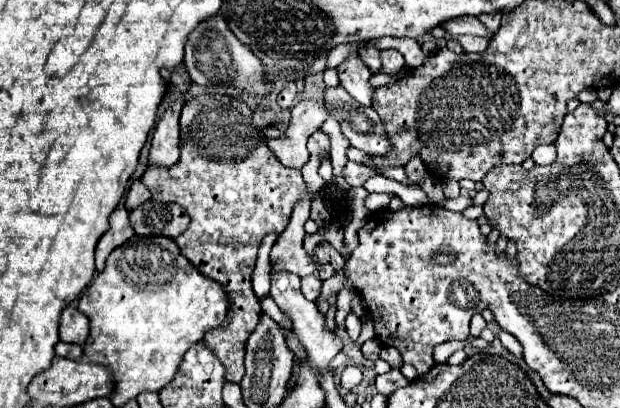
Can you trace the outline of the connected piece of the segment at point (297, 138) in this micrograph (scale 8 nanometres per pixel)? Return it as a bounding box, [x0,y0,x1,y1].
[268,100,328,170]

